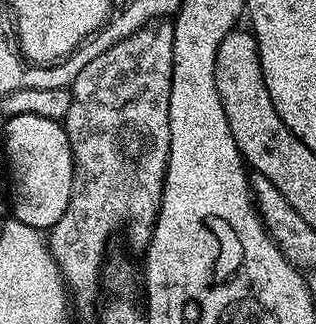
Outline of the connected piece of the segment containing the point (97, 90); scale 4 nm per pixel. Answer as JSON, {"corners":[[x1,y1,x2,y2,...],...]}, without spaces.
{"corners":[[163,18,148,22,140,30,136,30,136,34,128,34,128,38,124,38,120,42,116,42,116,46,108,46,108,50,104,50,104,54,92,58,92,62,88,62,88,66,84,66,84,70,80,70,80,74,76,74,73,84,70,85,70,105,68,106,68,114,64,121,66,137,70,143,70,149,74,155,74,185,72,186,72,194,68,202,68,210,64,210,64,218,60,218,60,222,56,222,56,226,49,229,48,243,50,253,53,254,54,260,58,263,58,269,62,271,62,277,66,279,66,287,72,297,73,303,78,304,82,308,90,308,100,296,100,277,102,274,102,265,104,261,104,253,106,243,110,240,110,235,117,228,126,228,126,236,132,243,138,247,138,250,145,249,150,243,152,234,154,233,154,223,158,217,160,210,160,202,162,201,162,186,166,177,166,166,168,164,168,154,170,153,170,119,168,118,168,98,170,97,170,87,172,86,172,46,174,45,174,26,169,19]]}

